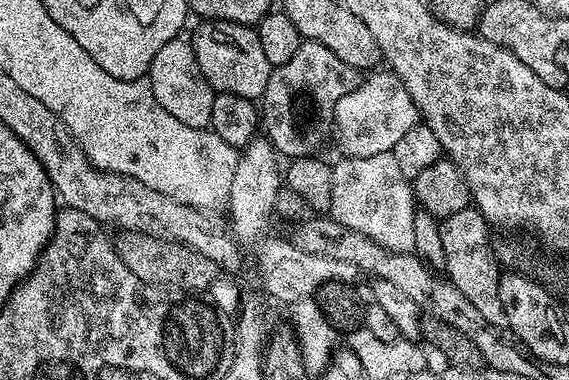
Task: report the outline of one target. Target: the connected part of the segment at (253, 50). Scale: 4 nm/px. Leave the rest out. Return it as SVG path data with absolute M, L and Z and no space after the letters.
M205 21L200 25L202 27L191 35L191 42L199 69L210 87L217 93L226 91L254 101L260 100L267 89L271 68L259 46L256 30L244 23Z

